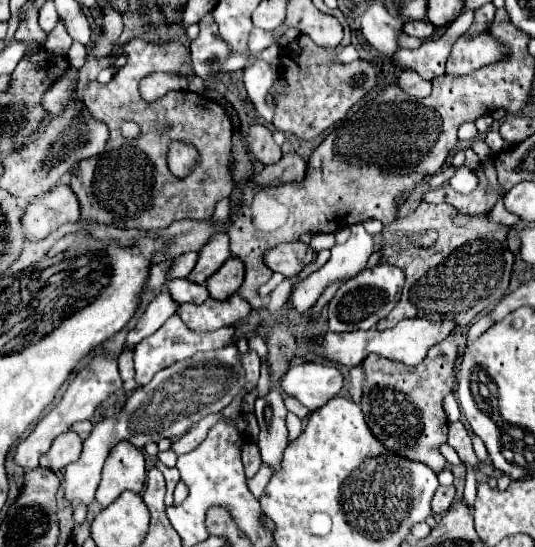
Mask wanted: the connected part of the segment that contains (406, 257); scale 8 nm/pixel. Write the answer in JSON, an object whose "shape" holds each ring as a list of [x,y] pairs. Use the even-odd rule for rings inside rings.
{"shape":[[[420,203],[418,209],[400,221],[384,227],[382,231],[382,259],[380,263],[396,265],[406,273],[406,285],[400,301],[376,327],[388,329],[402,319],[424,317],[430,321],[452,319],[460,325],[468,325],[476,315],[494,307],[508,289],[510,271],[514,255],[506,247],[506,227],[488,221],[484,215],[472,217],[466,227],[456,227],[452,215],[456,209],[452,205],[432,205]],[[434,227],[438,231],[438,241],[430,249],[418,249],[408,241],[408,233],[424,231]]]}

